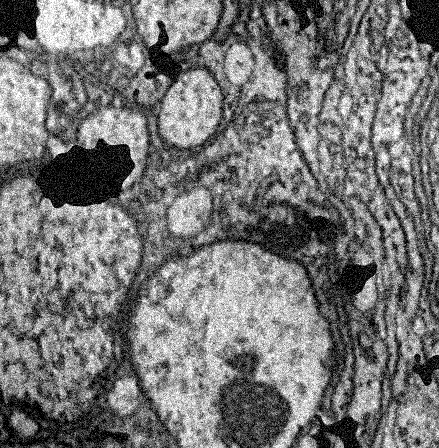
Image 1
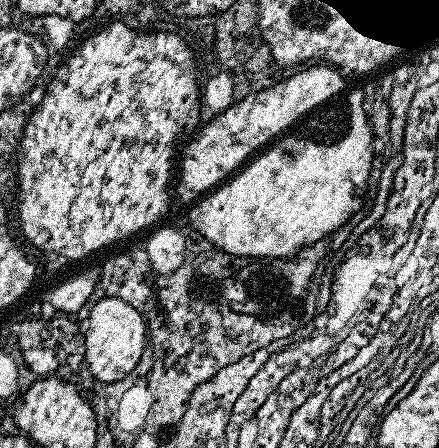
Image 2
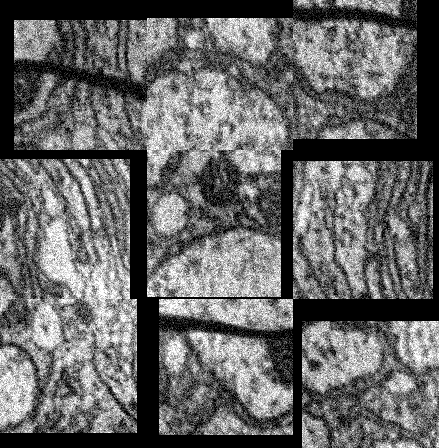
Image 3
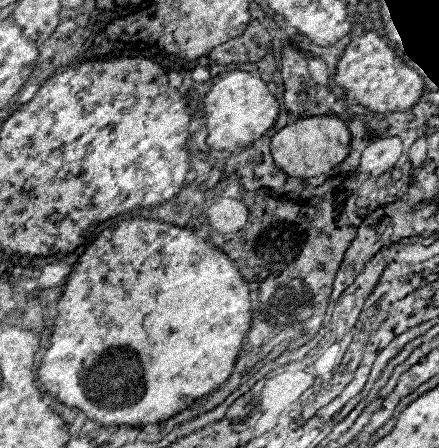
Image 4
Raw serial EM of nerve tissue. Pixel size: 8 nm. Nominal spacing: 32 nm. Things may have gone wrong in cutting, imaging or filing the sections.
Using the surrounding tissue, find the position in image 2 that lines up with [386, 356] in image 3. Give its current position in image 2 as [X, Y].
[20, 380]

